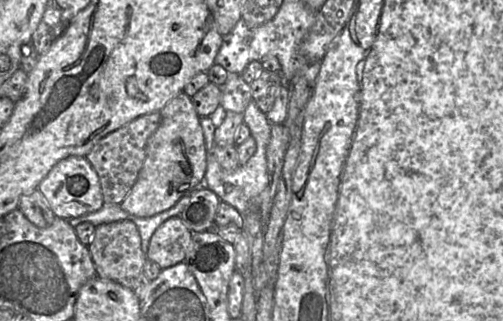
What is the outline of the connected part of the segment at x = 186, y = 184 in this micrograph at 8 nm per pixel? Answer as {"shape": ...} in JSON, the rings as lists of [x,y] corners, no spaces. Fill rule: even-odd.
{"shape":[[[183,91],[160,110],[160,124],[146,145],[143,166],[120,207],[140,218],[154,216],[171,208],[180,198],[203,186],[207,167],[207,150],[191,97]]]}

